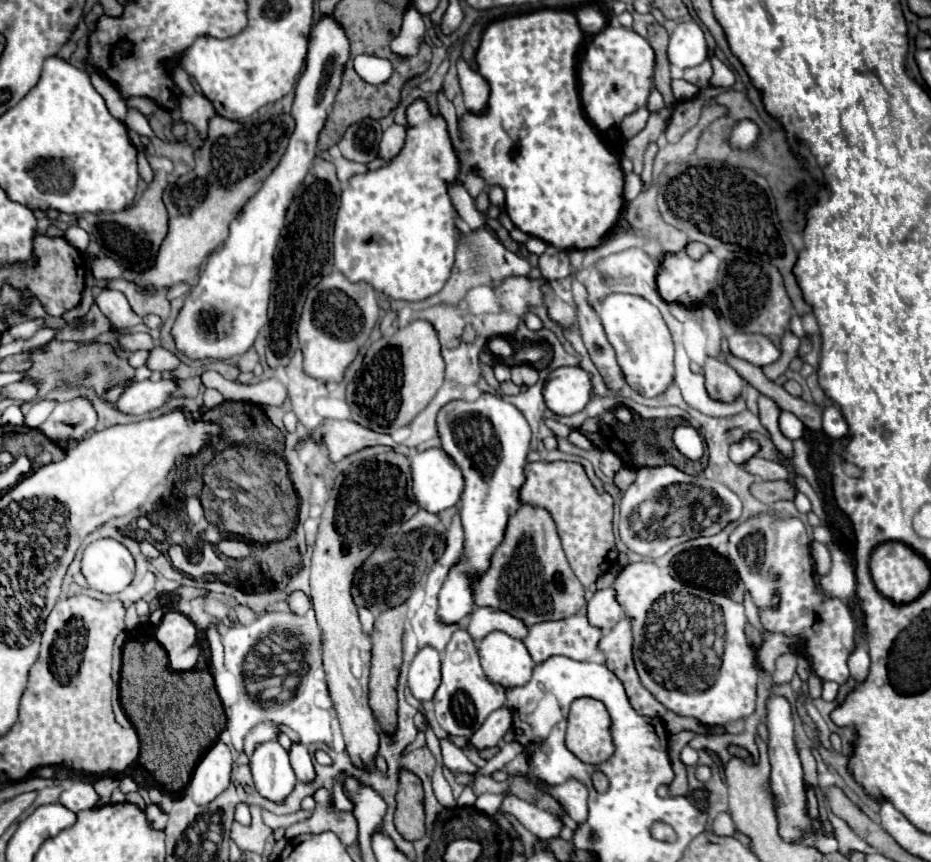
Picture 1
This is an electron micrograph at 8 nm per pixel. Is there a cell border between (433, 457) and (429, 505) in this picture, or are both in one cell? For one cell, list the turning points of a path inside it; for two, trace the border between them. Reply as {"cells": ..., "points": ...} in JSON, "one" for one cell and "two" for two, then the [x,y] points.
{"cells":"one","points":[[432,482]]}

